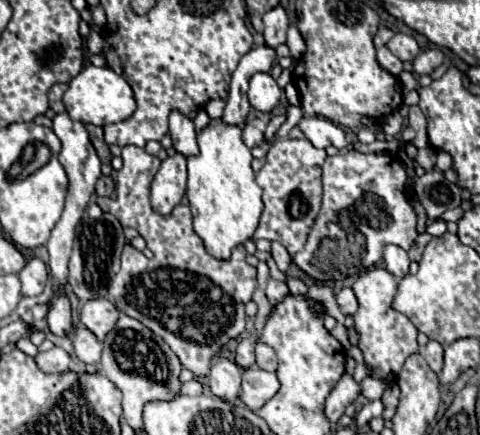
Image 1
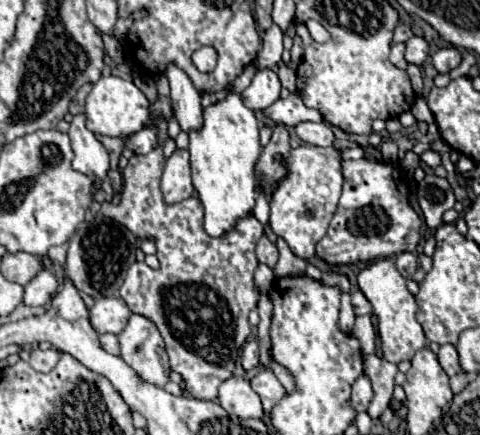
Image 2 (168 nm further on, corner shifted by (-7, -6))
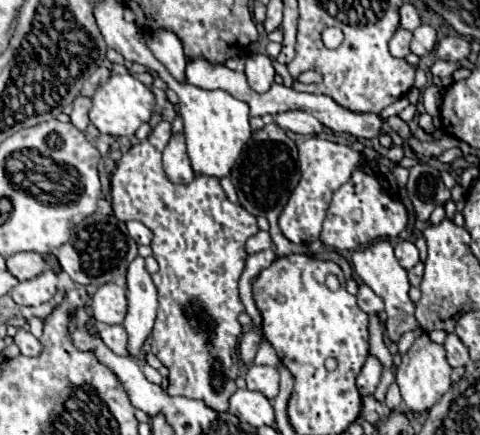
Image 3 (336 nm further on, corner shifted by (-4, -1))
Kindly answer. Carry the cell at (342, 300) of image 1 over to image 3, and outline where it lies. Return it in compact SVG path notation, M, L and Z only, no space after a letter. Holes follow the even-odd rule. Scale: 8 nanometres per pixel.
M364 283L358 287L356 299L358 299L358 307L360 307L364 313L380 313L380 311L384 309L382 299L380 299L368 285L364 285Z

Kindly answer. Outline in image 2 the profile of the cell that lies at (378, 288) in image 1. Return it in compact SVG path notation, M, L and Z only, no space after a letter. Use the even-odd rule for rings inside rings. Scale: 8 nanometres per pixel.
M381 258L363 268L357 276L361 292L367 296L367 300L373 306L373 314L379 320L379 338L381 338L381 350L385 360L389 362L401 362L411 360L417 350L421 350L427 340L423 334L421 324L417 322L417 304L413 294L407 290L407 280L397 270L393 258Z

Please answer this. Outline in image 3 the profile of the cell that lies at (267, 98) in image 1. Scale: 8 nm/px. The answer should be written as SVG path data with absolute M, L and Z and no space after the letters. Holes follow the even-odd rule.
M254 53L246 59L246 77L248 77L248 85L256 91L256 93L266 93L270 89L270 85L274 83L274 67L272 67L272 59L268 55L260 55Z

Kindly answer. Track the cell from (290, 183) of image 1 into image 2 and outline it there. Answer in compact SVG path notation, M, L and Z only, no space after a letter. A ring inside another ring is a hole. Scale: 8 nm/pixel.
M305 144L291 150L287 166L287 178L279 182L277 190L271 196L269 224L273 232L289 244L293 254L303 260L313 260L315 246L327 234L327 226L331 222L331 216L335 214L337 200L341 196L341 152L333 146L321 148Z

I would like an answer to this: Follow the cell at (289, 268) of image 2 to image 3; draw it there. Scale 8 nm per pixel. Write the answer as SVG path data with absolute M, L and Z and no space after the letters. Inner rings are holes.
M270 123L262 131L256 131L252 139L248 141L248 147L244 147L240 159L236 161L236 167L232 169L230 179L236 187L238 199L240 195L244 195L244 207L248 211L266 211L264 215L270 223L270 237L276 247L276 257L292 255L292 253L306 253L304 245L290 243L278 227L278 215L284 209L284 203L288 201L292 187L296 187L296 183L300 181L298 149L282 127L278 127L276 123Z

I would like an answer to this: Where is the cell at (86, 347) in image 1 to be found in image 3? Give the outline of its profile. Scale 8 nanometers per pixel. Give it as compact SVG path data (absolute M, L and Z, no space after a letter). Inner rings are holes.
M100 325L98 331L100 331L102 341L104 341L116 355L122 355L122 357L128 355L128 351L126 351L126 341L128 341L128 337L126 337L126 331L124 331L122 325Z

